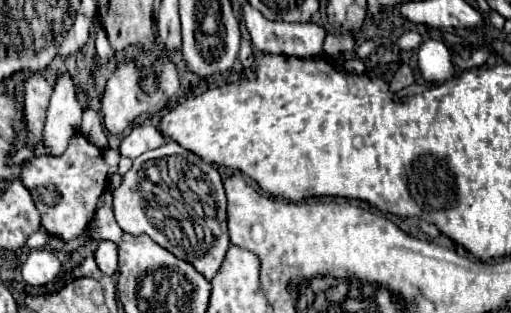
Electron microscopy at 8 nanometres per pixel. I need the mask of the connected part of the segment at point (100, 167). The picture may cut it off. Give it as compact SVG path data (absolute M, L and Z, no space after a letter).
M74 135L62 157L36 157L30 159L22 171L22 183L34 197L34 203L42 215L42 227L64 241L70 241L84 233L86 221L94 217L98 197L108 187L108 163L102 151L82 135Z

